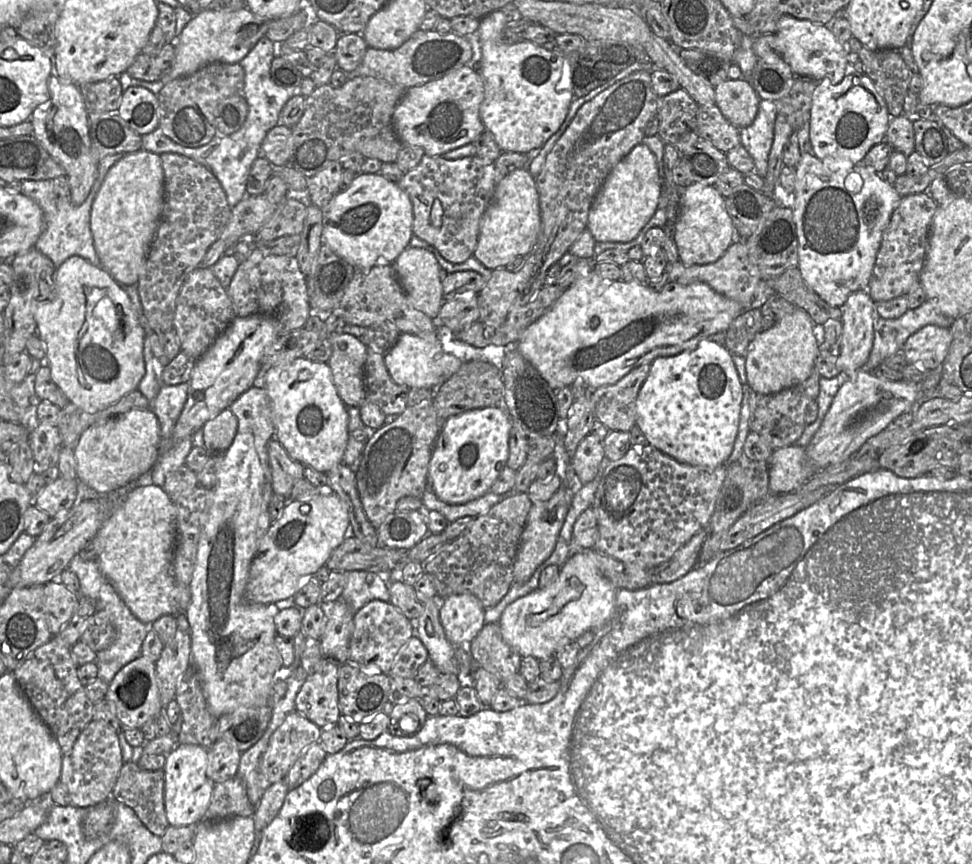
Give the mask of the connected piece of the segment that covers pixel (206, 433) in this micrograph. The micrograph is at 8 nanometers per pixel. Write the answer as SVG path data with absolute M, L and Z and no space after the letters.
M225 408L202 426L204 448L209 453L224 452L233 442L237 427L237 418Z

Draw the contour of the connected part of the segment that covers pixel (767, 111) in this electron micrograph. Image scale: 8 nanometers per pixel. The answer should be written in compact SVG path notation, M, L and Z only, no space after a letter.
M760 99L758 112L752 124L739 129L740 143L753 160L754 171L763 178L767 173L776 116L775 102Z

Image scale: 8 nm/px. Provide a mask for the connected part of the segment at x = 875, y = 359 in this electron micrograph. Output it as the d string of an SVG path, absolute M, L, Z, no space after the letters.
M928 299L919 307L908 309L896 319L884 319L876 315L873 344L863 369L871 371L886 358L902 351L908 337L924 326L950 328L954 320L944 315Z

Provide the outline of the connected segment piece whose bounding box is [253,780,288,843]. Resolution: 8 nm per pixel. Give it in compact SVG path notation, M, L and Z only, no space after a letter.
M284 780L272 784L263 792L253 815L257 843L260 833L279 813L287 792Z

